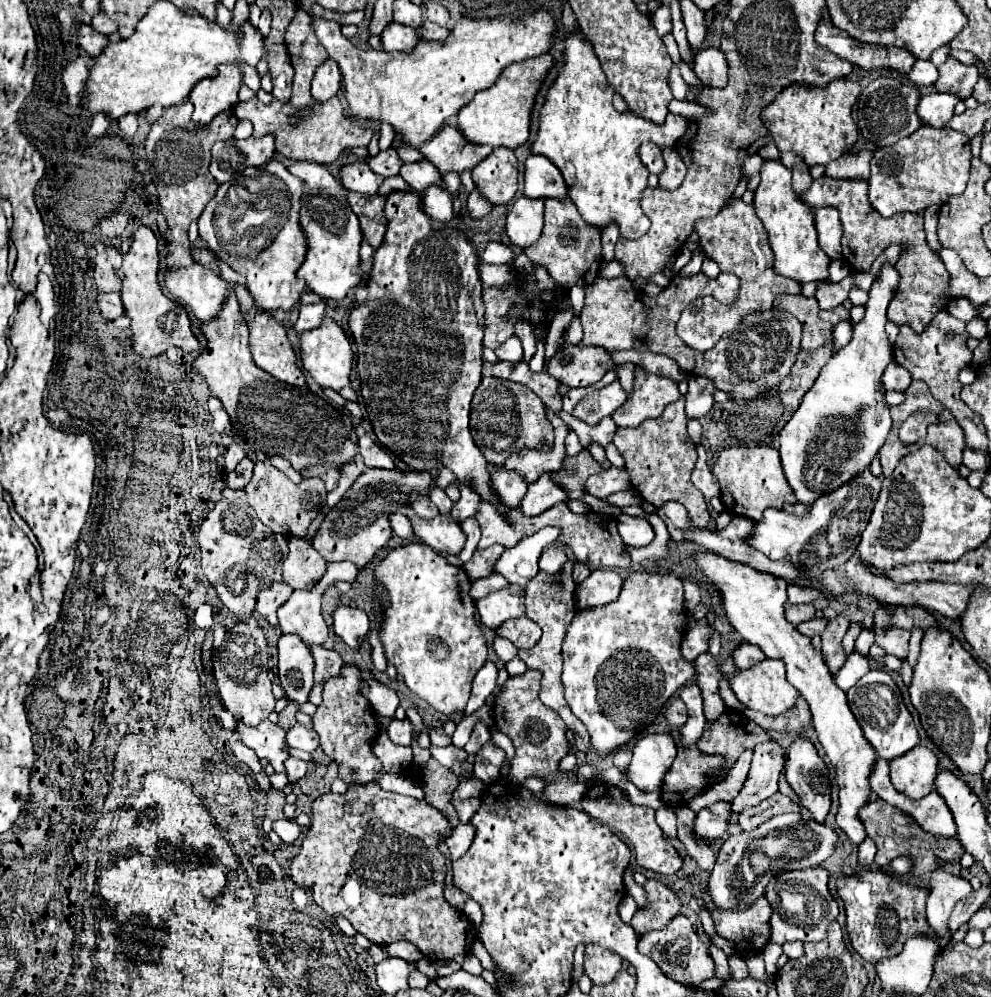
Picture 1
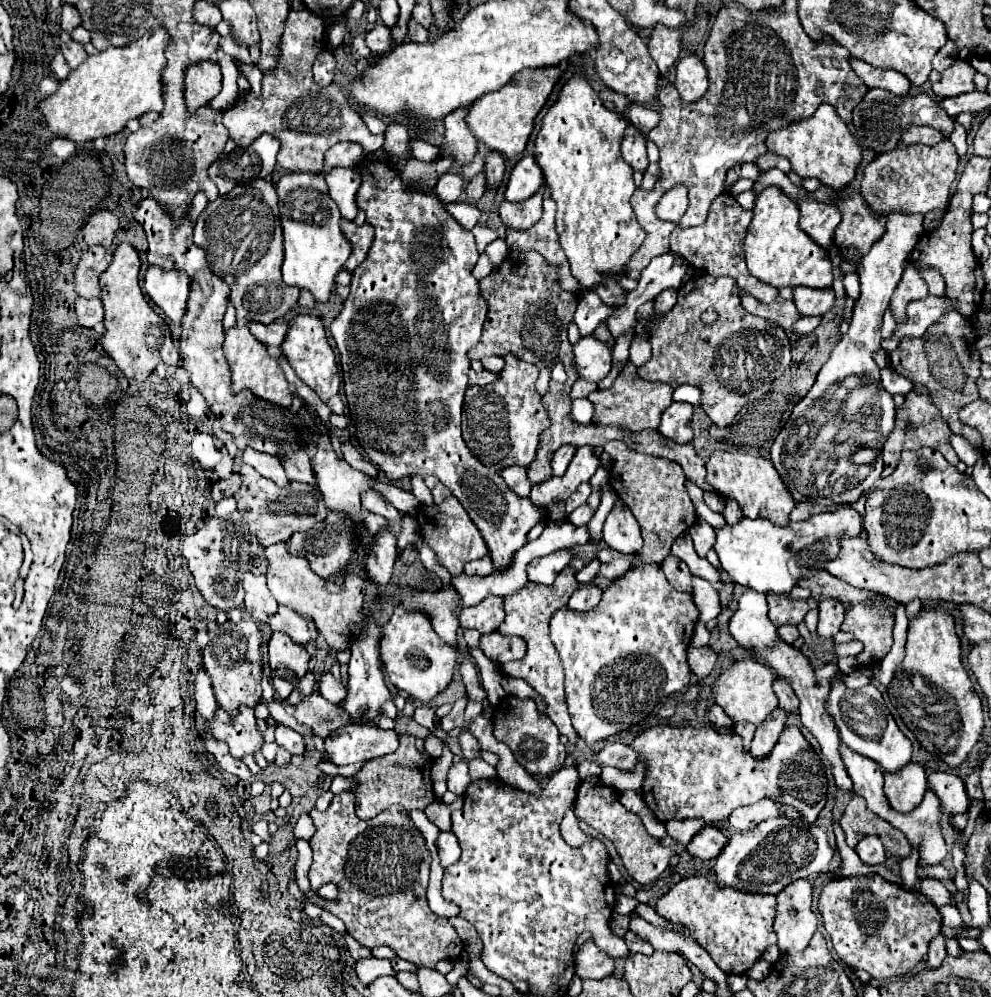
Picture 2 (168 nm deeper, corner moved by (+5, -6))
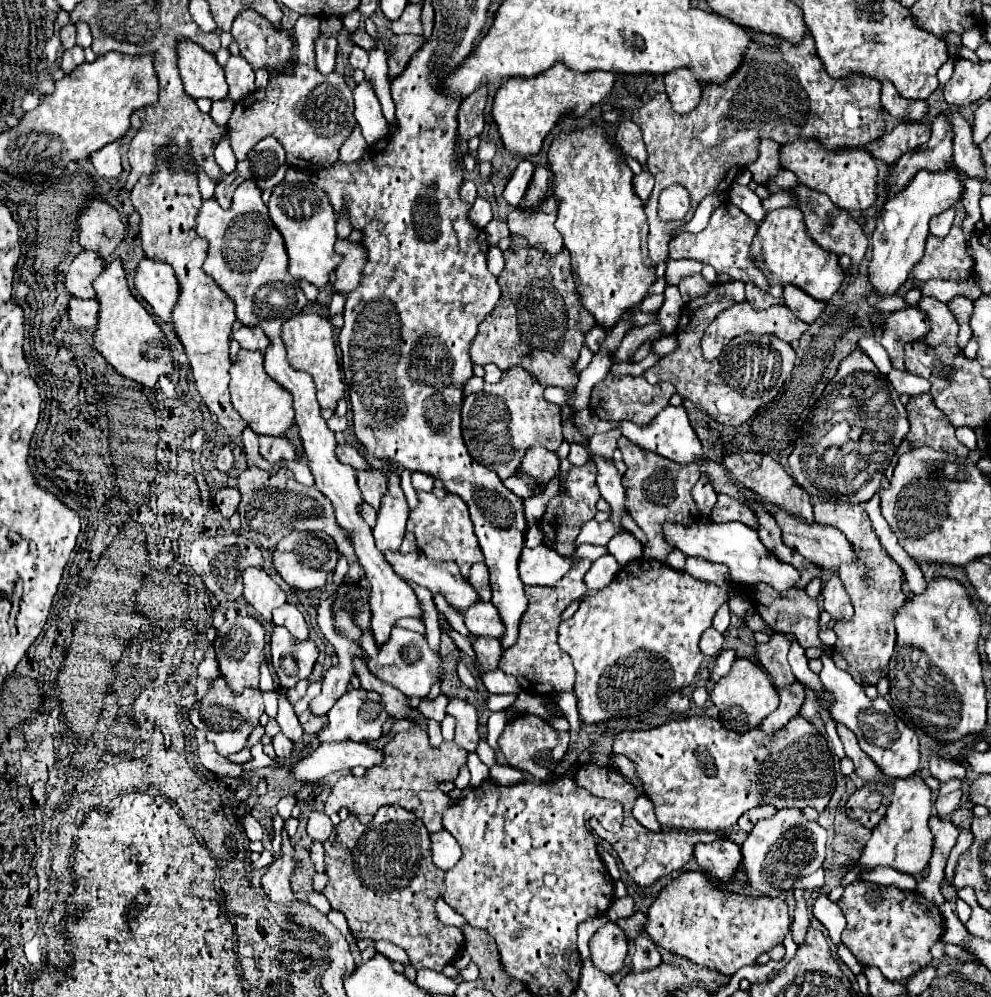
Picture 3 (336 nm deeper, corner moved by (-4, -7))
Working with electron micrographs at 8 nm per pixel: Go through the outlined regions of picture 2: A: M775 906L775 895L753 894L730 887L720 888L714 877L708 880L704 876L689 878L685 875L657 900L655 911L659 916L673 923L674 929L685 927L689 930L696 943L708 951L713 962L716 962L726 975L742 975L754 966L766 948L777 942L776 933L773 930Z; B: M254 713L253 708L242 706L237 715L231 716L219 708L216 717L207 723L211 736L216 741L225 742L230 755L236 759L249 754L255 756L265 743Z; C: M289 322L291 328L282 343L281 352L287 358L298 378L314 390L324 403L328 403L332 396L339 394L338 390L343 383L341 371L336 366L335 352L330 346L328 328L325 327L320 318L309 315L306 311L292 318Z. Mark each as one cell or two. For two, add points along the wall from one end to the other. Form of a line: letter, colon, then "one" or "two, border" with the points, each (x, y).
A: one
B: one
C: one

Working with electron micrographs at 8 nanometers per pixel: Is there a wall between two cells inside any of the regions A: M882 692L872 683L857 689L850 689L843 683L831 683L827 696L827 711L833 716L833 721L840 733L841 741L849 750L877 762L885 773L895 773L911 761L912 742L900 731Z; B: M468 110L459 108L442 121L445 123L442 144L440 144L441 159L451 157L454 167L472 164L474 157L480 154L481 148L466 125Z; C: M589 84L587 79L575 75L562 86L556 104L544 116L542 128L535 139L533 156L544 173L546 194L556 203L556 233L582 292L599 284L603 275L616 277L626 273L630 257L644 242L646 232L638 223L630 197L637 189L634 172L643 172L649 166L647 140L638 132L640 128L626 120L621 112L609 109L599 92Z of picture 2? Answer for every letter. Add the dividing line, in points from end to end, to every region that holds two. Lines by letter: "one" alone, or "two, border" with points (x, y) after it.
A: one
B: one
C: two, border (637, 131), (629, 126), (624, 131), (620, 143), (621, 156), (635, 170)

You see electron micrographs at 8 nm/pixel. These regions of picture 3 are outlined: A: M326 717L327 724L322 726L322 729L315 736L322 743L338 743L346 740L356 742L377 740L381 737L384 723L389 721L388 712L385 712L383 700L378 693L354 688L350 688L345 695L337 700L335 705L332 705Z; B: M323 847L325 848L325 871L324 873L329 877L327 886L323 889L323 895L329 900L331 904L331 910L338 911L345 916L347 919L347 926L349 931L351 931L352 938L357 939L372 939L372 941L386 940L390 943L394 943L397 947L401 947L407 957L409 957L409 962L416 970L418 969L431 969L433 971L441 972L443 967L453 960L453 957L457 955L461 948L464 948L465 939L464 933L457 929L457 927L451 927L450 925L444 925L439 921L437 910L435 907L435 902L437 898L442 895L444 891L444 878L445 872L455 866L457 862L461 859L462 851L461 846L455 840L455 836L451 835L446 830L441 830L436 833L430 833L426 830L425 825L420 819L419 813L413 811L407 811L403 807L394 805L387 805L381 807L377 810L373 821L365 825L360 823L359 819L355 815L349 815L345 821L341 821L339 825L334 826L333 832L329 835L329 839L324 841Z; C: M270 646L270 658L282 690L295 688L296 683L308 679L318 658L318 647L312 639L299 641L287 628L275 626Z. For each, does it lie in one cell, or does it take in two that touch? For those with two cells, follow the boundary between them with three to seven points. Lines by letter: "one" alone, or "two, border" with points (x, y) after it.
A: one
B: two, border (430, 834), (431, 861), (444, 872)
C: one

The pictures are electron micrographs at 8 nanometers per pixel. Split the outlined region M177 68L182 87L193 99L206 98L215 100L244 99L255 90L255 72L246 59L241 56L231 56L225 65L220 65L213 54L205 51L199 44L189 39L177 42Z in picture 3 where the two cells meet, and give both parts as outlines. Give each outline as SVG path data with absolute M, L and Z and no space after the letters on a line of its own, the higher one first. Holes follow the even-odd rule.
M189 39L177 42L177 68L182 87L193 99L230 99L222 65L213 54Z
M231 56L222 66L225 80L229 88L230 99L237 102L244 99L255 90L255 72L246 59L241 56Z

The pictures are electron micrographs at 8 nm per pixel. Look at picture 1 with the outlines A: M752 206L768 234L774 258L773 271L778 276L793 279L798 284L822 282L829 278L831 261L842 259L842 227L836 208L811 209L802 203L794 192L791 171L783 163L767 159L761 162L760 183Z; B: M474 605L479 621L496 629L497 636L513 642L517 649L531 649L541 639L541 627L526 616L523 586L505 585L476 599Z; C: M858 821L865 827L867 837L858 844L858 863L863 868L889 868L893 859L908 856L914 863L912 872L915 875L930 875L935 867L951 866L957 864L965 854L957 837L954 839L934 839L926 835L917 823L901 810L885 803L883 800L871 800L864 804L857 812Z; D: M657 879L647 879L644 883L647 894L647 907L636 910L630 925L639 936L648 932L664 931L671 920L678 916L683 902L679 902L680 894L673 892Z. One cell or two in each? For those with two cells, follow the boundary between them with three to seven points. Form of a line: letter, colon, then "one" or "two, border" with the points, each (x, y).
A: two, border (812, 209), (813, 227), (816, 230), (817, 243), (831, 260)
B: two, border (525, 615), (506, 620), (495, 628)
C: two, border (867, 835), (877, 848), (873, 858), (874, 865)
D: one

